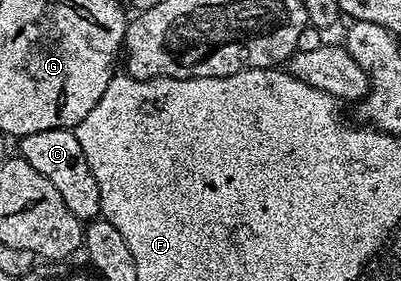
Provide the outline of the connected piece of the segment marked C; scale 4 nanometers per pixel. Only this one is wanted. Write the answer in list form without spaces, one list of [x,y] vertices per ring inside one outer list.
[[[74,129],[36,131],[36,135],[21,138],[20,145],[20,156],[32,163],[32,167],[36,167],[36,171],[60,191],[60,199],[64,199],[68,211],[72,211],[78,221],[89,223],[101,214],[100,187],[96,187],[96,175],[92,175],[92,167],[88,167],[88,159],[84,159],[84,147],[80,147]]]

